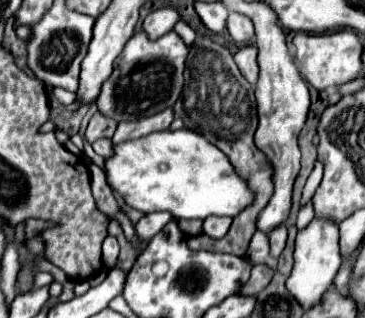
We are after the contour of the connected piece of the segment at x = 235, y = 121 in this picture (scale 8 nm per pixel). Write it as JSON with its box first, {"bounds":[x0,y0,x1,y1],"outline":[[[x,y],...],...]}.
{"bounds":[172,36,274,258],"outline":[[[198,36],[194,44],[188,50],[186,58],[186,80],[180,98],[172,106],[174,116],[184,120],[184,126],[188,130],[194,130],[202,136],[208,138],[214,146],[218,146],[224,154],[228,154],[230,162],[250,182],[250,188],[254,190],[256,198],[254,204],[248,206],[238,218],[234,218],[228,234],[220,240],[214,240],[206,234],[188,238],[190,240],[190,250],[208,250],[208,252],[222,252],[222,254],[234,254],[244,258],[250,238],[256,232],[256,218],[260,210],[268,204],[274,184],[272,184],[272,174],[274,168],[266,154],[254,146],[254,132],[258,126],[258,114],[256,114],[256,98],[254,98],[254,88],[246,78],[240,74],[236,62],[232,60],[232,54],[228,48],[212,42],[208,36]]]}

